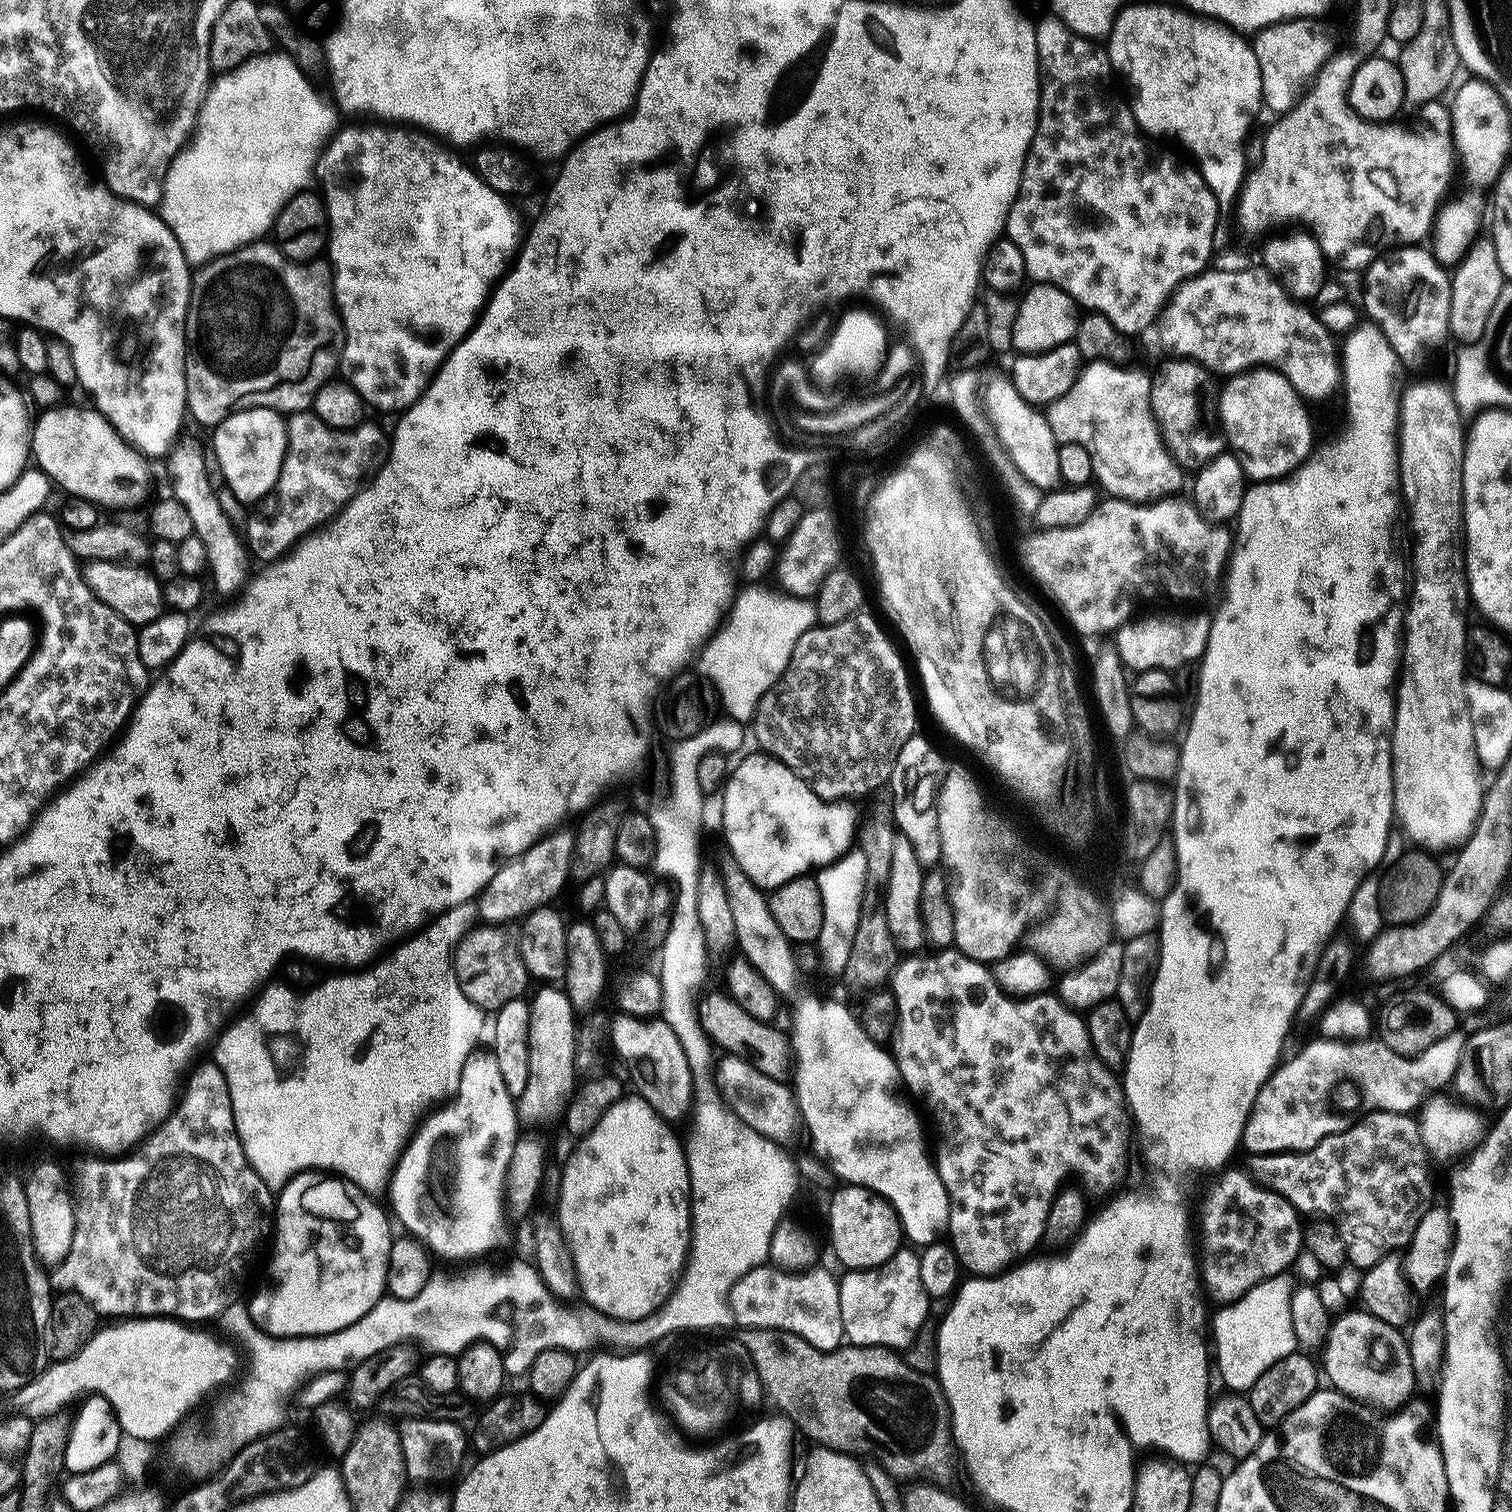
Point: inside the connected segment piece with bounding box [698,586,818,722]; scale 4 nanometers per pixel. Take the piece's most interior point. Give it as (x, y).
(744, 657)

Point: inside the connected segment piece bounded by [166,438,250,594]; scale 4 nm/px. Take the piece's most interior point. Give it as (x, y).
(228, 556)

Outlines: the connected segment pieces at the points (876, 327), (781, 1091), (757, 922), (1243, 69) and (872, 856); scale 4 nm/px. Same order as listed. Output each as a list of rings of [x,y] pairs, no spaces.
[[[864,310],[844,313],[835,326],[826,346],[815,356],[808,374],[811,381],[822,388],[833,387],[840,378],[875,375],[887,356],[886,330],[879,320]]]
[[[728,1054],[723,1058],[725,1060],[721,1064],[719,1061],[716,1076],[728,1107],[738,1114],[738,1118],[742,1118],[742,1122],[746,1122],[746,1126],[758,1130],[758,1134],[770,1138],[775,1144],[788,1146],[802,1132],[800,1107],[796,1104],[795,1091],[789,1085],[787,1088],[784,1080],[775,1080],[762,1074],[762,1070],[740,1056]]]
[[[731,854],[725,855],[725,860],[718,867],[720,884],[726,892],[726,902],[730,902],[730,914],[734,914],[734,930],[736,931],[736,942],[738,952],[745,960],[749,960],[756,967],[772,988],[783,990],[788,988],[798,978],[797,964],[793,947],[778,930],[778,922],[770,916],[768,896],[762,891],[758,884],[750,882],[746,874],[738,866],[738,862]]]
[[[1125,3],[1112,19],[1112,29],[1106,37],[1108,60],[1132,87],[1130,107],[1141,133],[1149,137],[1169,136],[1188,148],[1217,204],[1232,206],[1237,203],[1246,175],[1243,145],[1254,127],[1252,119],[1256,111],[1262,108],[1262,74],[1253,45],[1241,33],[1219,20],[1185,8],[1175,8],[1172,4]]]
[[[887,803],[873,810],[872,816],[863,817],[858,828],[858,850],[866,856],[866,882],[861,898],[861,916],[855,931],[850,958],[847,959],[842,980],[852,988],[880,990],[891,981],[896,965],[902,959],[886,922],[884,895],[890,878],[890,861],[894,858],[894,838],[898,835],[892,822],[892,809]]]

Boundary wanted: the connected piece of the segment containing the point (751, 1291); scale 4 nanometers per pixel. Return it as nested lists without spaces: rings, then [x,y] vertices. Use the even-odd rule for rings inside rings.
[[[761,1266],[740,1276],[728,1291],[727,1301],[736,1324],[744,1328],[777,1328],[800,1336],[810,1346],[832,1352],[845,1343],[842,1302],[837,1277],[821,1266],[801,1274],[777,1266]]]

